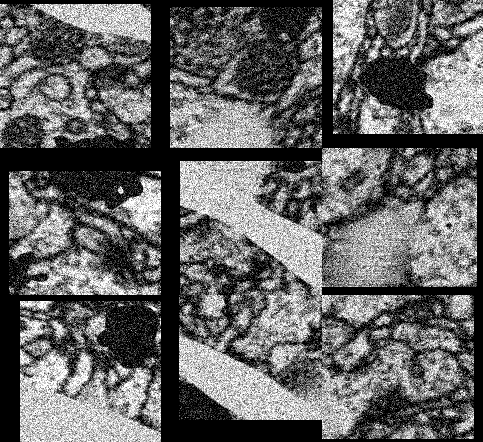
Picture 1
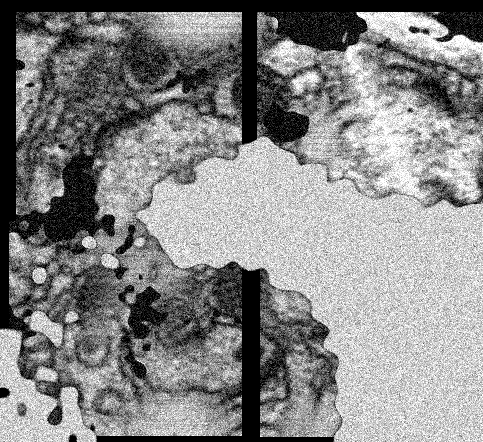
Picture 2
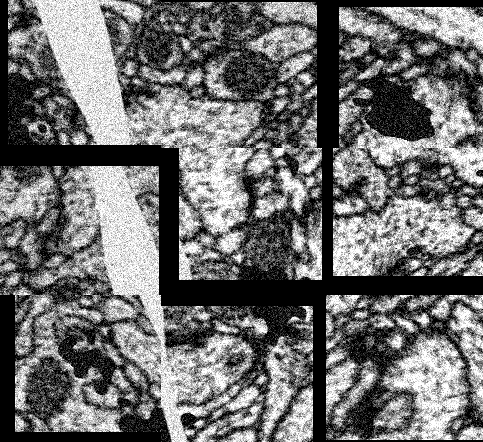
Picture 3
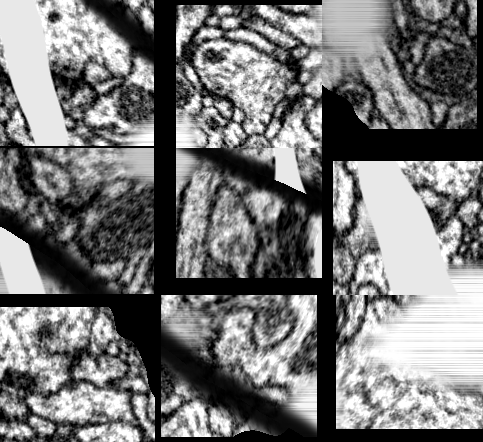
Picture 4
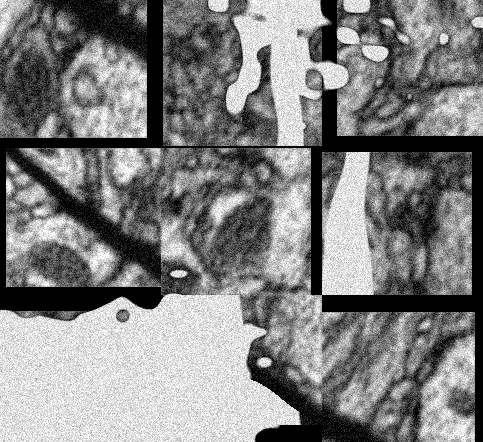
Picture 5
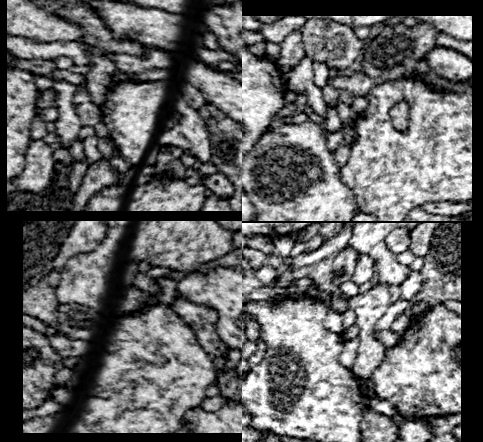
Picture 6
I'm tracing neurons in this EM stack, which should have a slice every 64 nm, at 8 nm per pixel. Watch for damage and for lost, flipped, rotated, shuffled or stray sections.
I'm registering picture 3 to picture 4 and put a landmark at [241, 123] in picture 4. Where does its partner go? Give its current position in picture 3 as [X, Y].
[134, 322]

